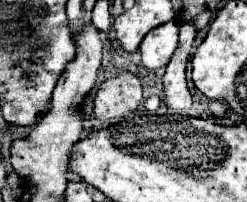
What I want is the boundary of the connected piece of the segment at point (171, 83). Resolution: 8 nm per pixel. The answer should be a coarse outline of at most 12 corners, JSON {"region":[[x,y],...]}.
{"region":[[181,25],[179,47],[163,75],[163,103],[189,111],[192,95],[185,79],[197,29]]}

